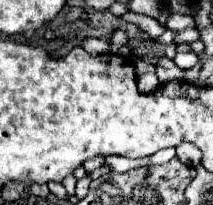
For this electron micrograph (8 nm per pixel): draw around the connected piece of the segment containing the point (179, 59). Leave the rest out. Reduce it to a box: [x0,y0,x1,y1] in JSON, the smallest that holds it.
[173,52,197,68]

